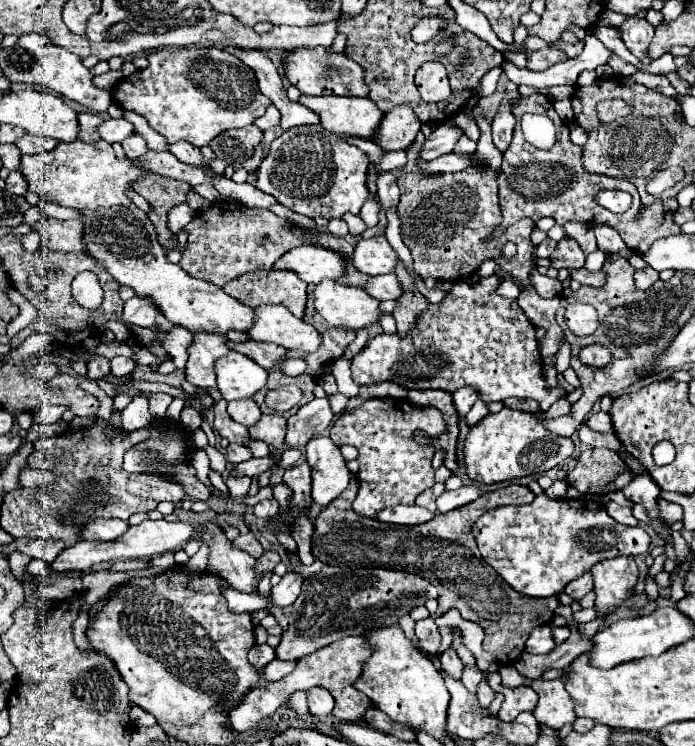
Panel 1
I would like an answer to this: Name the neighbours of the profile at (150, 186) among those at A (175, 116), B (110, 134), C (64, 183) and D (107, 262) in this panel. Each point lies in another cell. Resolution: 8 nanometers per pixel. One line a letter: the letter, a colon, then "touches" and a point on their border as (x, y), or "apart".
A: apart
B: apart
C: touches (137, 179)
D: touches (156, 232)

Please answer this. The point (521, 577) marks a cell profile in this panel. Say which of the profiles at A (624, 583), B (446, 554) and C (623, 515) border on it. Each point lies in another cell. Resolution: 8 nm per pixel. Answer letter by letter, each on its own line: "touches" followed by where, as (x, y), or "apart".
A: touches (610, 558)
B: touches (494, 569)
C: touches (615, 519)

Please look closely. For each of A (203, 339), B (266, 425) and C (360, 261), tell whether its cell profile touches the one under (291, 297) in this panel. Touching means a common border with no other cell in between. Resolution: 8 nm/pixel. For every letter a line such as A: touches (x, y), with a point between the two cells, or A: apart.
A: apart
B: apart
C: apart

